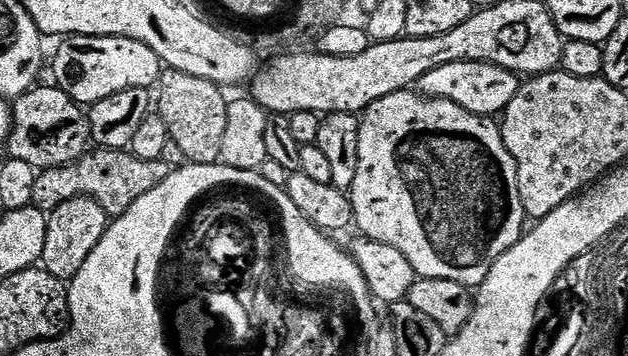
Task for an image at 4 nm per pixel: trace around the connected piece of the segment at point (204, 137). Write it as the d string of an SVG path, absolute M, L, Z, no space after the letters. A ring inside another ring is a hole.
M167 70L159 78L157 114L165 118L165 126L169 126L171 140L177 142L177 147L192 164L220 163L229 101L227 96L223 97L223 92L224 89L220 85L184 72Z

